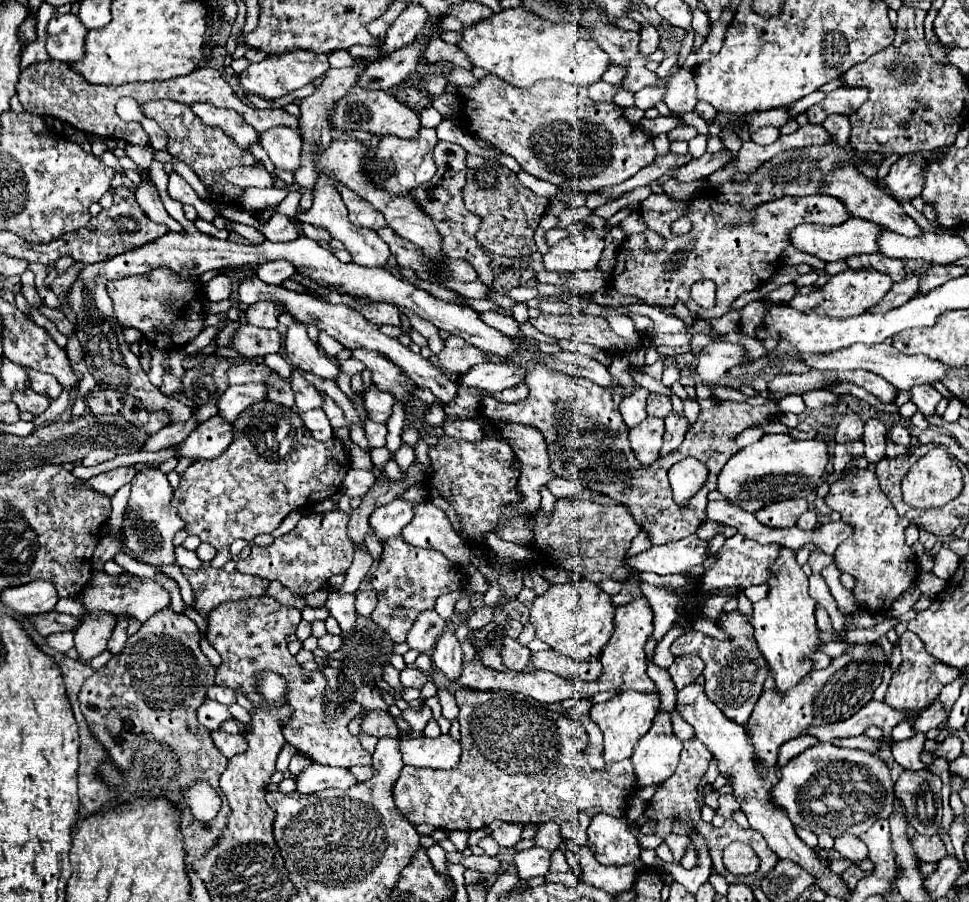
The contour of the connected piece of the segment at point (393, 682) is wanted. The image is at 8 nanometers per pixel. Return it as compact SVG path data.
M391 664L383 667L383 679L395 690L395 699L401 699L402 685L399 679L399 671L397 671Z

